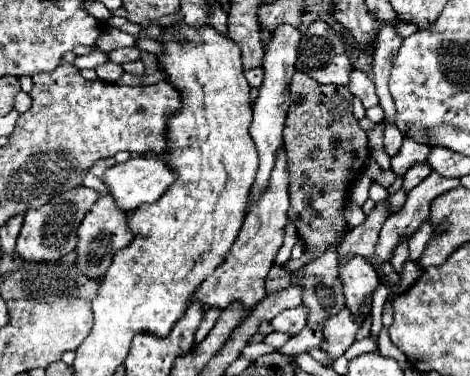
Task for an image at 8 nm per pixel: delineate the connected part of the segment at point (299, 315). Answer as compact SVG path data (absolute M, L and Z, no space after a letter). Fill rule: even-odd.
M298 306L298 308L292 308L292 310L280 312L272 320L272 326L274 326L274 330L280 330L280 332L298 334L306 326L306 318L308 318L308 308L306 306Z

